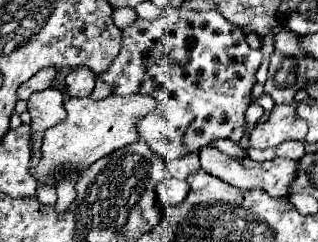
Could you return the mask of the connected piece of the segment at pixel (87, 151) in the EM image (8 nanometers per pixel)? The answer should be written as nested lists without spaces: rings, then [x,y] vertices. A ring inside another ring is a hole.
[[[138,92],[138,94],[130,94],[130,96],[110,94],[104,100],[94,100],[90,96],[68,98],[64,108],[68,112],[66,118],[60,124],[56,124],[44,132],[40,164],[36,168],[30,168],[30,174],[38,182],[44,182],[44,184],[50,184],[60,168],[84,170],[90,164],[94,164],[96,160],[108,156],[110,152],[138,142],[140,136],[136,130],[136,122],[142,116],[154,112],[154,108],[158,108],[158,102],[152,96],[142,96]]]

